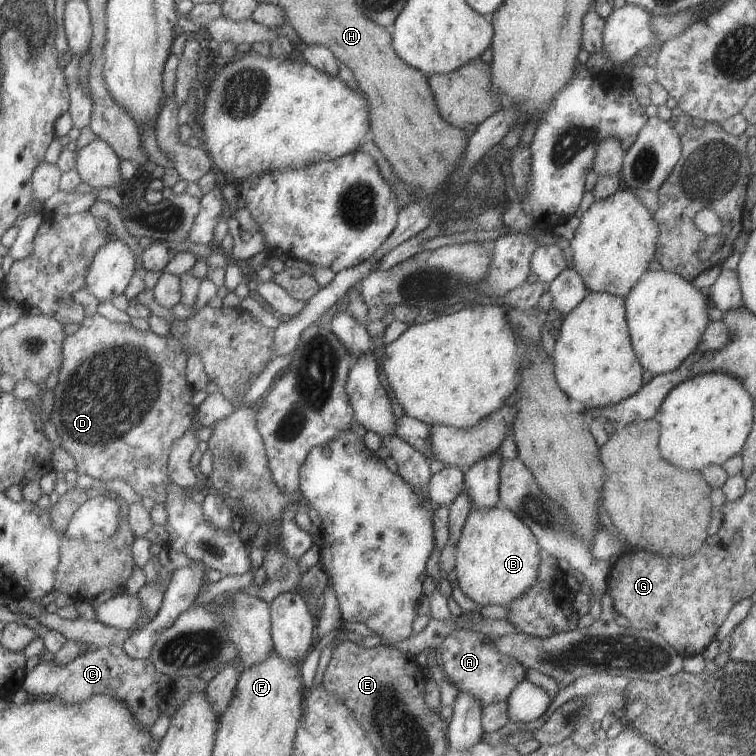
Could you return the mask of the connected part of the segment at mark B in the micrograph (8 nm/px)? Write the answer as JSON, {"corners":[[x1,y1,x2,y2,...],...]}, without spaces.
{"corners":[[501,503,488,509,471,509,455,544,454,569,463,594,477,604,506,605,527,592,537,580,541,548,533,533,514,512]]}

